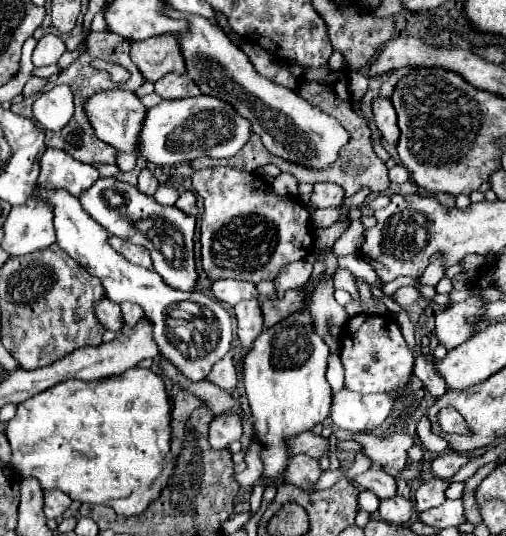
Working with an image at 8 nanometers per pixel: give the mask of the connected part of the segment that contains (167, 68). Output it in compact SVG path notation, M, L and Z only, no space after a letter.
M171 33L131 43L131 59L141 69L143 77L153 83L161 79L163 73L185 73L185 63L177 45L177 37Z

